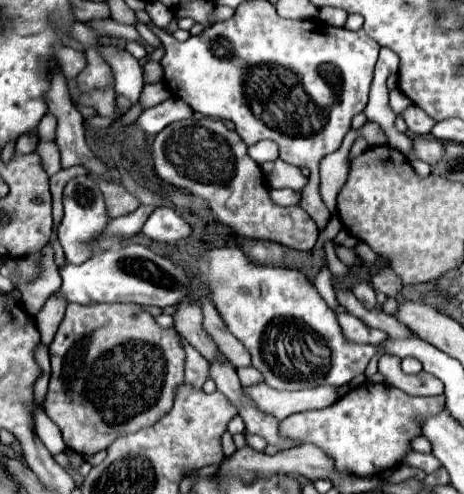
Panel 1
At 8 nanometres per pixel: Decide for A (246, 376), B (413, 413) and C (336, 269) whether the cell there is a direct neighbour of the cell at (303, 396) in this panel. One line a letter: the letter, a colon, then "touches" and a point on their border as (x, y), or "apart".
A: touches (253, 384)
B: touches (311, 410)
C: apart

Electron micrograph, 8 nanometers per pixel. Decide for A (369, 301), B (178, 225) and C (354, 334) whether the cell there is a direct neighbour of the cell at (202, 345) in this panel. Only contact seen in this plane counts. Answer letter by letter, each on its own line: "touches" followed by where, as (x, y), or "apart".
A: apart
B: apart
C: apart

